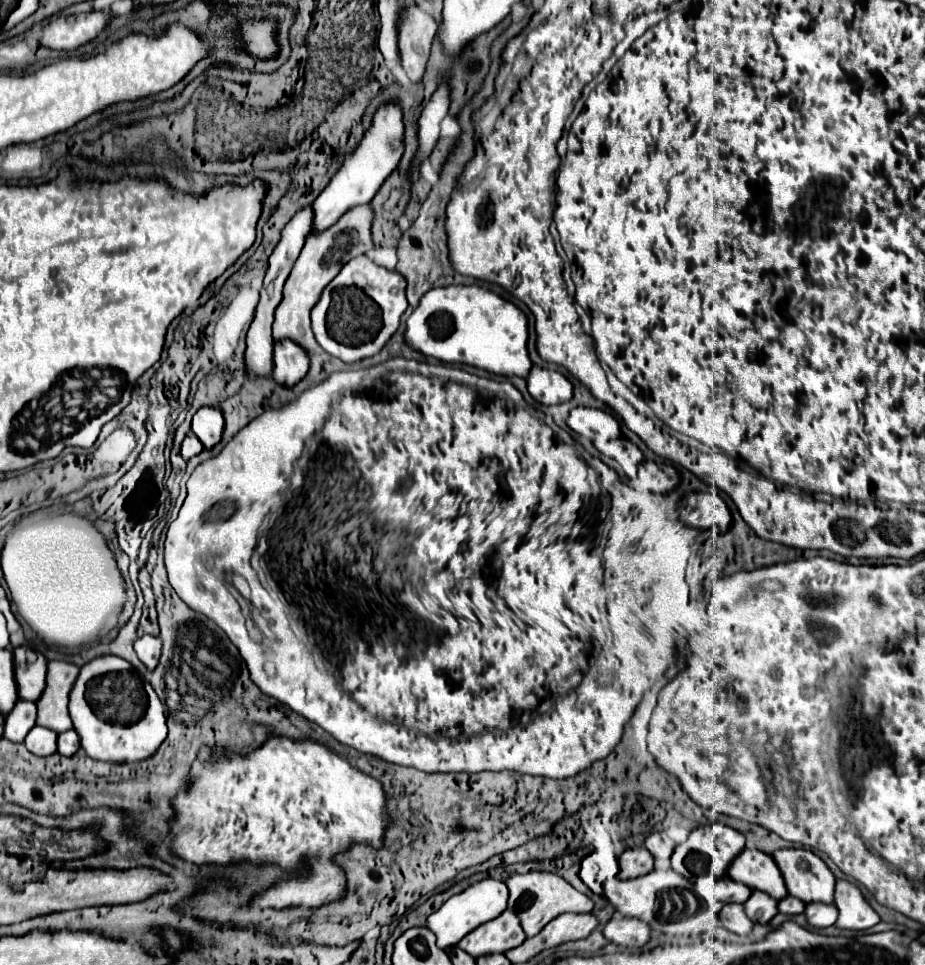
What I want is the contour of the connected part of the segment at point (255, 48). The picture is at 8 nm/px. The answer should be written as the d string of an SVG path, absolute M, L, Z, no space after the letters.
M254 20L240 26L240 34L246 40L246 48L260 58L270 58L278 52L274 44L274 22L272 20Z

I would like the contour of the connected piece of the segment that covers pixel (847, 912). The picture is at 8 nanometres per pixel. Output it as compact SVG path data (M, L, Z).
M836 880L834 904L840 910L840 916L836 920L838 928L866 930L880 922L880 916L866 902L860 888L848 880Z

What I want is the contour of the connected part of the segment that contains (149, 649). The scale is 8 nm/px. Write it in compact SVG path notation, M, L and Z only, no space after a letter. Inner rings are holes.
M142 636L134 642L134 650L138 654L138 658L146 664L148 670L154 670L160 658L160 638L158 636Z

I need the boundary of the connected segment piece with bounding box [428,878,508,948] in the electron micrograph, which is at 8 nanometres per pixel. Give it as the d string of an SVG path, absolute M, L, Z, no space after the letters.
M480 880L466 888L464 892L452 896L446 900L434 914L428 916L428 928L436 934L438 938L438 948L450 948L456 946L468 932L478 928L480 924L500 916L506 910L506 900L508 900L508 888L500 880Z

